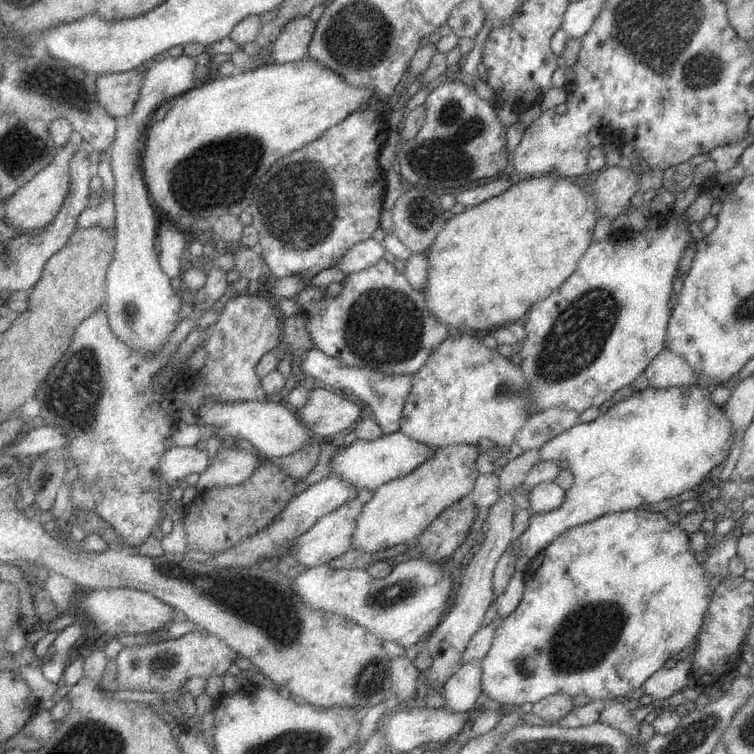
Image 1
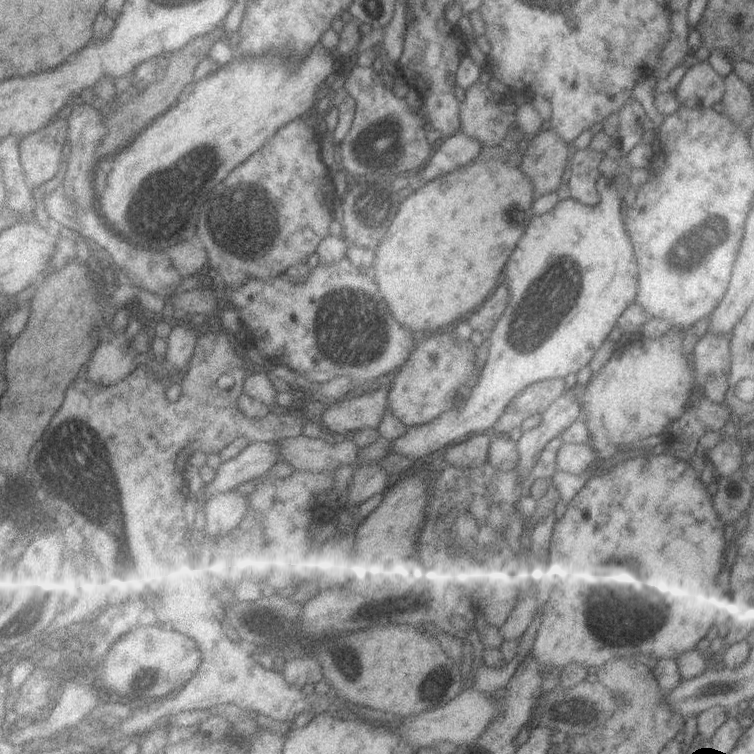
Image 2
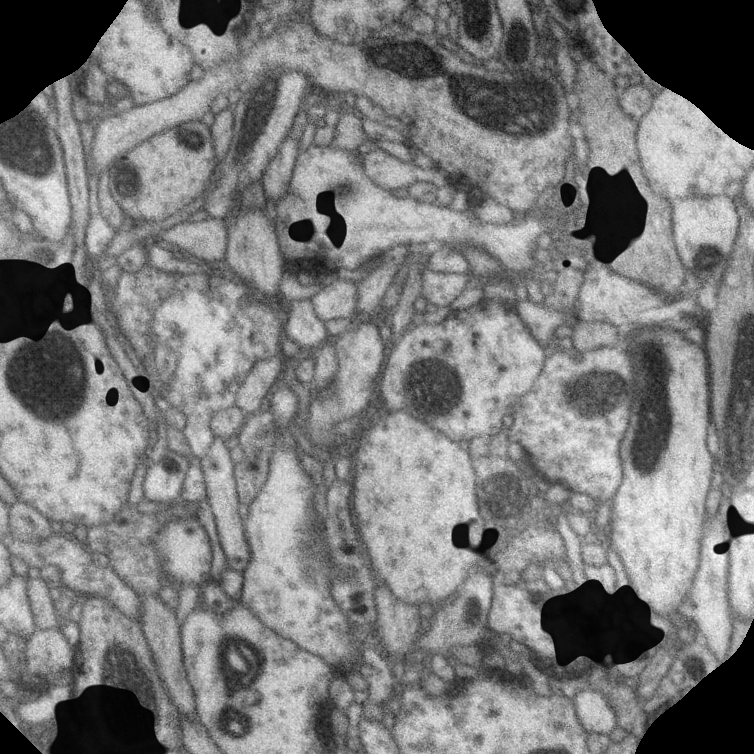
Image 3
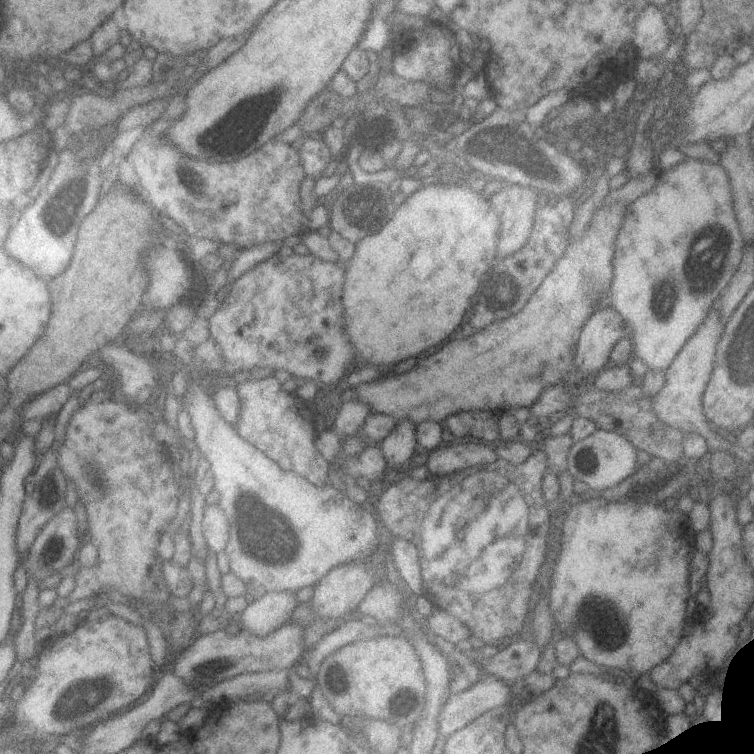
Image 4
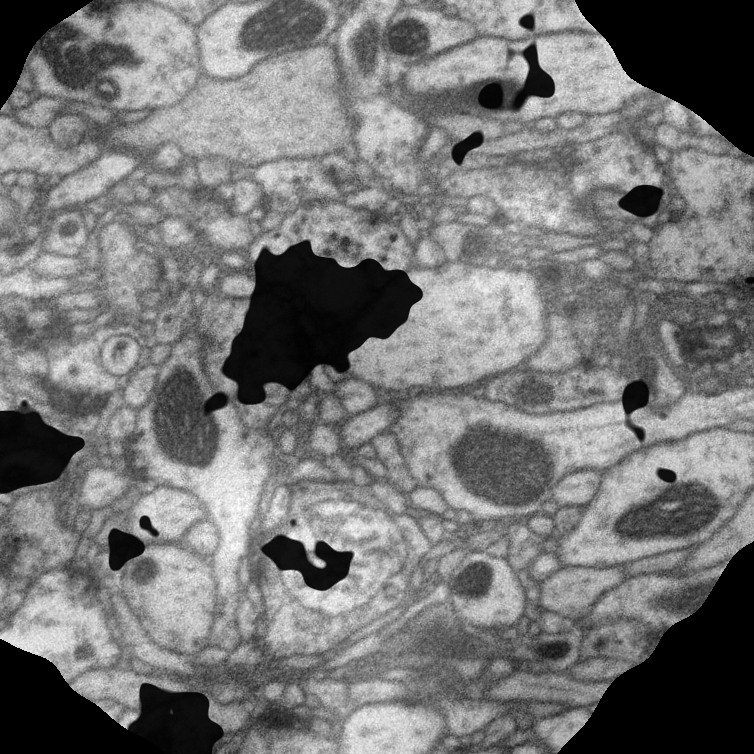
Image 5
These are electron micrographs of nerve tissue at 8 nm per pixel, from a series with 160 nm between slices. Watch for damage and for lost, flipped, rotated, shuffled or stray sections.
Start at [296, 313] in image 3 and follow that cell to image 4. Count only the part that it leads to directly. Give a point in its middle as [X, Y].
[399, 448]

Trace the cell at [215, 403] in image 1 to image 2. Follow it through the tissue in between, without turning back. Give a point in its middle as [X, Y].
[302, 452]

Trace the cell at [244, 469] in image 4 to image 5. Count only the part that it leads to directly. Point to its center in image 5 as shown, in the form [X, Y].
[188, 435]

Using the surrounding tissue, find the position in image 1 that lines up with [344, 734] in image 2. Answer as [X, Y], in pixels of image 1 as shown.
[260, 716]

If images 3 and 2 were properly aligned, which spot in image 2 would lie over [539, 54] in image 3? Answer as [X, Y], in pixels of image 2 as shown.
[25, 490]

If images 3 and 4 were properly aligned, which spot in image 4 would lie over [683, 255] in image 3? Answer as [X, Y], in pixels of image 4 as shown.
[75, 247]

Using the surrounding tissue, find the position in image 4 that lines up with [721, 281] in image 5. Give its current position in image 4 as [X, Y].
[570, 76]

